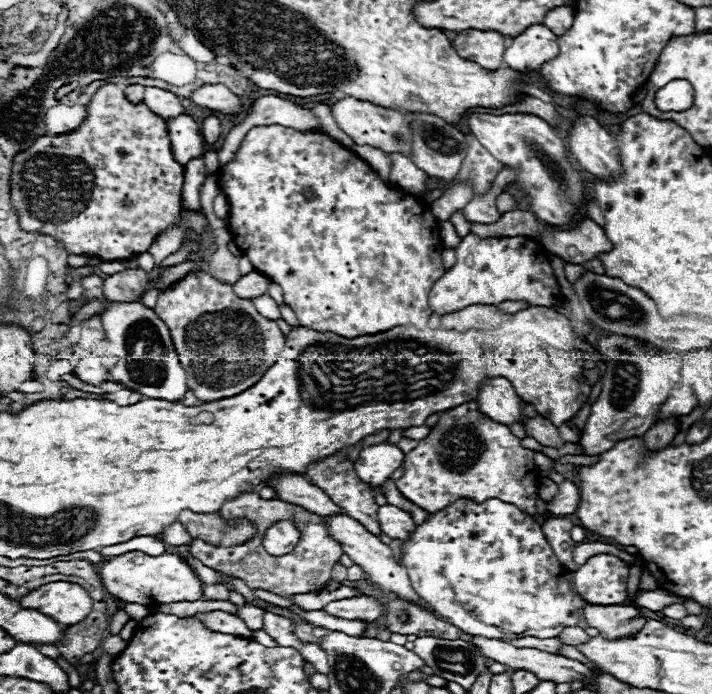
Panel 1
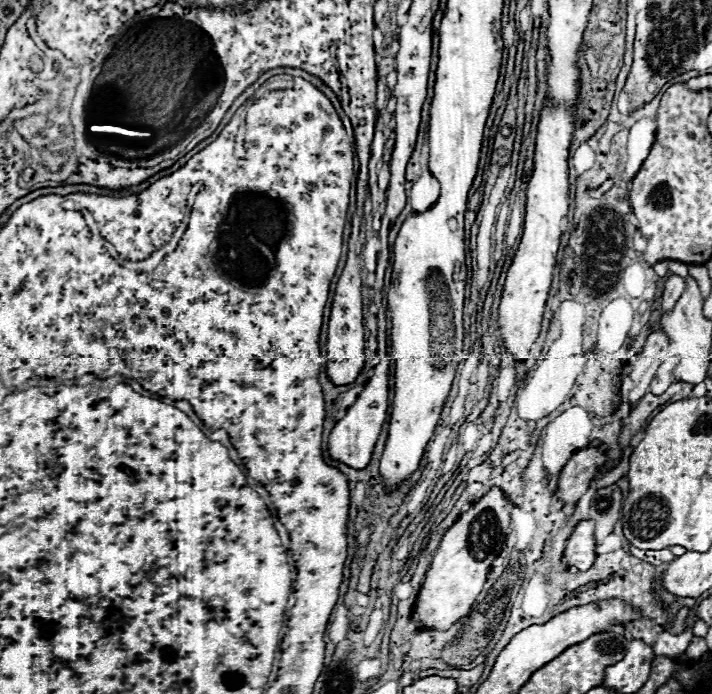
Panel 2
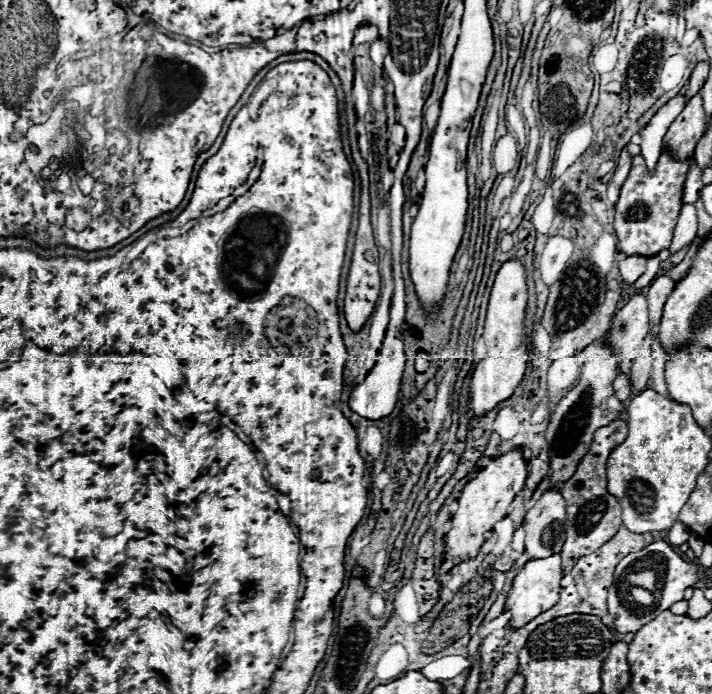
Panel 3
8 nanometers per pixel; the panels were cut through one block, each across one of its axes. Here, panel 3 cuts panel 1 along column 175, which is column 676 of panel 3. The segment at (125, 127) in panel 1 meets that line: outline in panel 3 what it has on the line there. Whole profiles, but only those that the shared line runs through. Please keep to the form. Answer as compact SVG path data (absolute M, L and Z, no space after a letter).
M662 150L654 170L648 170L644 158L638 154L632 158L632 170L622 184L620 200L616 202L614 230L620 240L620 252L632 256L656 256L660 250L666 250L672 242L674 226L682 208L682 190L686 182L686 172L692 166L694 158L676 160L668 150Z

